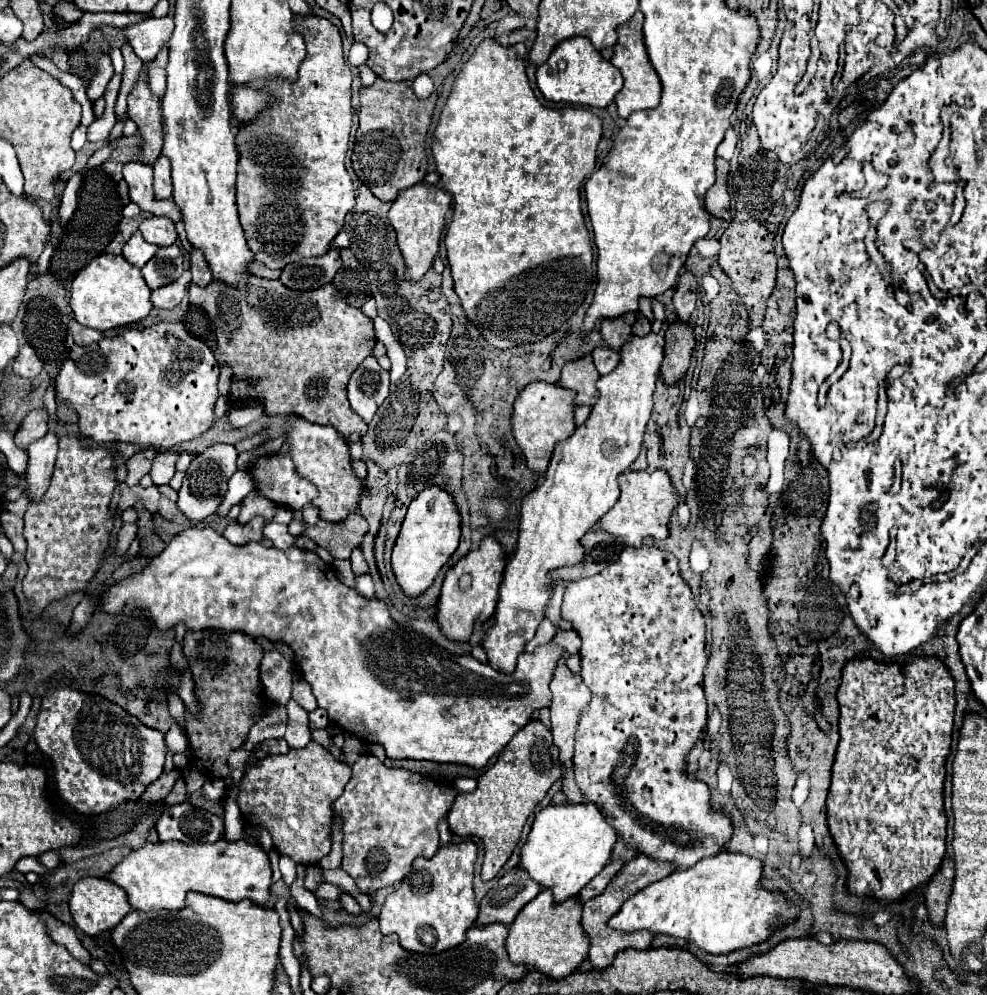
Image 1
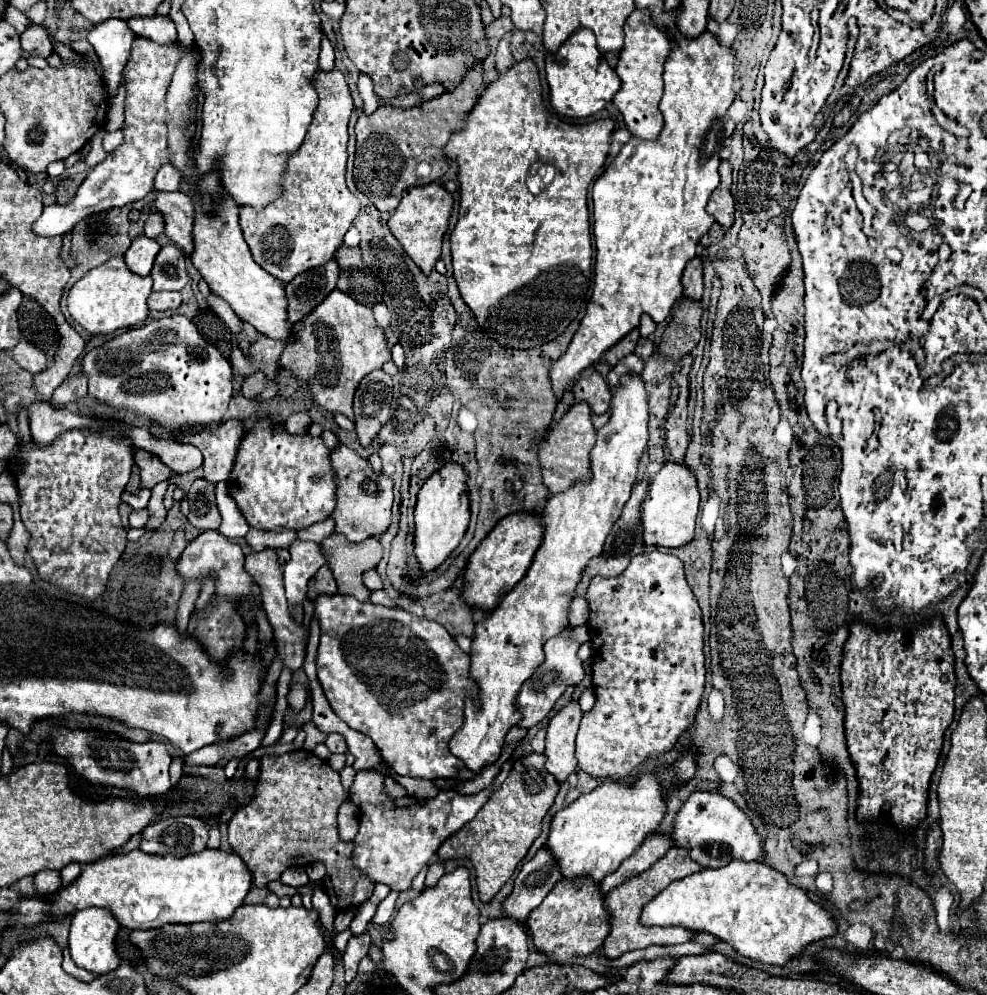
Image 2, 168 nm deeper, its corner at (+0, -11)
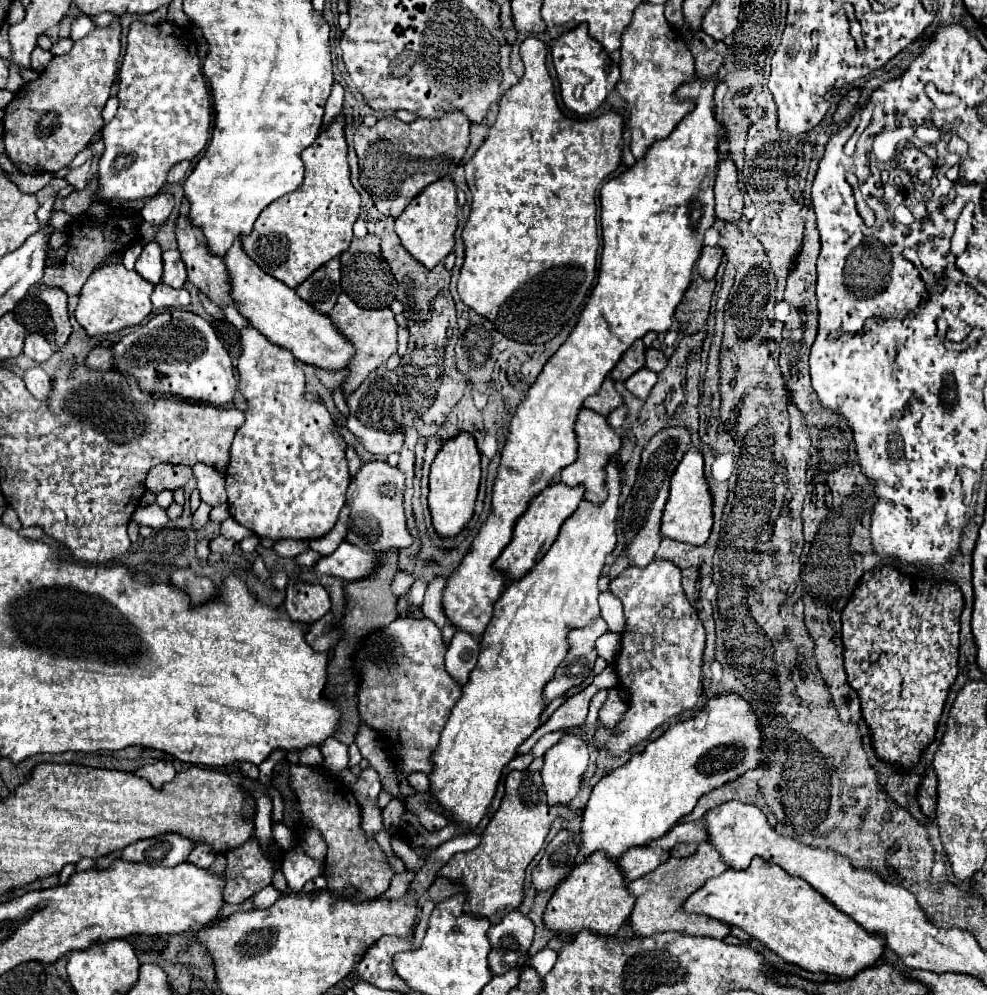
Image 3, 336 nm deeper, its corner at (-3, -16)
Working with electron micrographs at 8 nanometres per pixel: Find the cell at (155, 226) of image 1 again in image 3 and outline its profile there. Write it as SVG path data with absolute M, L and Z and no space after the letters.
M158 192L158 196L146 200L146 206L142 208L142 218L150 224L162 224L174 208L172 192Z

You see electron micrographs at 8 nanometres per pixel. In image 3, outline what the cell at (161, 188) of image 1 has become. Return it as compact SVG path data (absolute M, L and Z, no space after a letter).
M186 160L186 162L178 162L178 164L176 164L174 168L170 168L170 172L168 172L168 184L174 186L174 184L182 182L184 176L188 174L188 170L190 170L190 162L188 162L188 160Z

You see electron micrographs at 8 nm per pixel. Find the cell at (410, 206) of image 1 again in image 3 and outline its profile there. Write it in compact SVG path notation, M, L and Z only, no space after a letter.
M450 176L430 184L424 188L410 204L408 208L396 218L394 230L402 240L402 246L428 270L432 270L438 262L442 262L450 250L454 248L454 232L458 228L458 202L456 202L456 186Z

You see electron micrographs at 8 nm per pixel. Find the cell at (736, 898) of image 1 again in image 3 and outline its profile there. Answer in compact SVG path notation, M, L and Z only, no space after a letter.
M758 858L746 870L726 870L710 878L682 908L692 914L706 914L730 926L740 926L790 964L840 978L852 978L860 970L874 966L886 946L882 936L870 936L866 928L830 904L820 892L806 884L806 880L790 876L780 866L766 864Z

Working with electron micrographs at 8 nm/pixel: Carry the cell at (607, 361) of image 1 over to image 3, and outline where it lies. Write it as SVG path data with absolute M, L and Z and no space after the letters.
M642 368L642 370L638 370L636 374L632 374L624 384L626 384L626 388L628 388L634 396L638 396L640 400L646 400L648 394L650 394L650 390L652 390L654 384L656 384L656 378L658 378L656 372L650 372L648 368Z

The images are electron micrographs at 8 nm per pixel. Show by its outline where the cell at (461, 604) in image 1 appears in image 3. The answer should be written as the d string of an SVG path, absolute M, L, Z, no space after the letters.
M554 482L546 490L542 490L528 506L528 510L518 518L514 526L514 534L510 544L502 550L500 558L496 560L496 570L504 572L508 580L518 580L524 574L534 568L534 564L546 554L546 550L552 546L552 542L558 536L558 530L562 522L578 508L578 504L584 500L584 488L582 486L566 486L562 482Z

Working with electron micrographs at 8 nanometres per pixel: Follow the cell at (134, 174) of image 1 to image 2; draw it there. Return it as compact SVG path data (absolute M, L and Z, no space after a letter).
M181 191L175 193L155 193L153 207L163 215L165 221L165 235L181 249L185 249L187 255L193 251L193 219L195 219L195 209L193 209L193 199L191 195L185 195Z

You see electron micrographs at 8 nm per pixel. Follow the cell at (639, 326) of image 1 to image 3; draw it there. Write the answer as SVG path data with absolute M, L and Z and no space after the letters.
M648 348L646 350L646 368L654 370L654 372L662 372L666 368L666 356L662 350L656 348Z

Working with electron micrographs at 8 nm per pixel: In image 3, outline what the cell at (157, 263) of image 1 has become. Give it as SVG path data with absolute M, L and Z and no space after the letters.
M168 250L164 252L164 274L162 282L170 284L172 288L182 288L186 282L186 268L180 258L178 250Z

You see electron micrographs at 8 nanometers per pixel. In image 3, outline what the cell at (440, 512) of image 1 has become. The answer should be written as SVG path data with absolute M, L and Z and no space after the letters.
M460 432L442 444L430 468L428 504L438 534L456 536L470 522L474 514L478 484L480 484L480 452L476 448L476 440L468 432Z

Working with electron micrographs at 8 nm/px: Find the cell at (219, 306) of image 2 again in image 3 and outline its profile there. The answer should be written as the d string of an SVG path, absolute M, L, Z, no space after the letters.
M244 328L240 332L240 342L242 342L242 354L238 358L238 390L242 392L242 396L246 398L246 422L242 424L242 428L238 428L234 442L232 442L232 450L230 450L230 462L224 470L226 476L226 492L228 492L228 506L230 506L230 514L236 522L240 522L242 526L250 528L258 538L272 538L272 540L282 540L282 538L294 538L294 540L314 540L320 538L324 534L328 534L332 530L332 526L338 520L338 514L342 510L342 506L346 504L346 490L350 484L350 476L348 476L348 464L346 464L346 442L340 436L330 412L326 406L318 406L312 404L304 398L306 394L306 386L304 386L304 372L302 368L298 368L296 358L292 352L288 352L286 348L280 348L276 344L272 344L264 334L260 334L256 328Z

